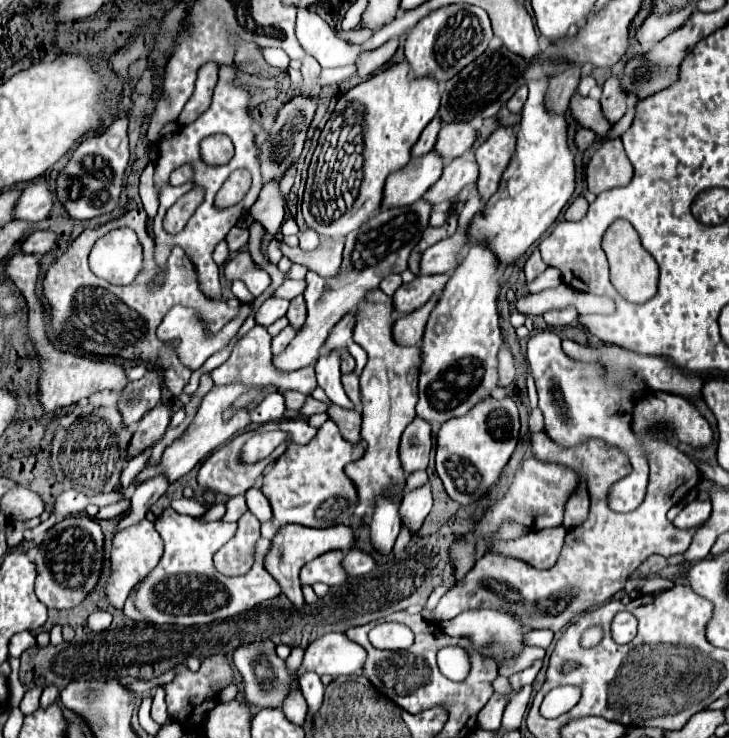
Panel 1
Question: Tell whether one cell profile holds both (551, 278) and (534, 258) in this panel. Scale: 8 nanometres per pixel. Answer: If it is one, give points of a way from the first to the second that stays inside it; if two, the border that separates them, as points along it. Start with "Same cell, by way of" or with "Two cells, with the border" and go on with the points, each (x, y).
Two cells, with the border (527, 284), (534, 281), (537, 277), (539, 277), (539, 275), (542, 275), (548, 269), (548, 266)

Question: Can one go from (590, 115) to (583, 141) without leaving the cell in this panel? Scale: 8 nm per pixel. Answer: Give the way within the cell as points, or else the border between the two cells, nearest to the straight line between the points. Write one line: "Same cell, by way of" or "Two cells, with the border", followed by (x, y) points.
Two cells, with the border (580, 127), (585, 126), (588, 127), (590, 130), (595, 131), (595, 133), (598, 135), (599, 141)

